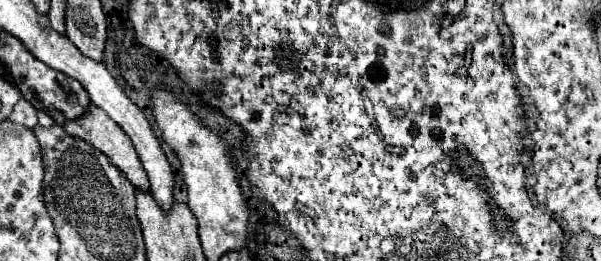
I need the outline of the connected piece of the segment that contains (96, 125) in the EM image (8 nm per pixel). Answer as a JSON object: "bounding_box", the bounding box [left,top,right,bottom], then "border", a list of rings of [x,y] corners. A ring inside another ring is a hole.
{"bounding_box":[64,105,150,191],"border":[[[90,105],[90,111],[88,111],[88,115],[84,115],[84,119],[76,119],[74,123],[64,123],[64,129],[66,129],[68,135],[84,139],[86,143],[90,143],[92,147],[102,151],[110,159],[110,163],[116,165],[136,189],[150,191],[148,175],[142,169],[142,163],[140,163],[140,159],[136,155],[136,149],[132,147],[132,141],[128,139],[128,135],[124,135],[124,131],[116,129],[116,123],[112,123],[112,119],[108,119],[108,115],[104,115],[104,111],[100,111],[96,105]]]}

